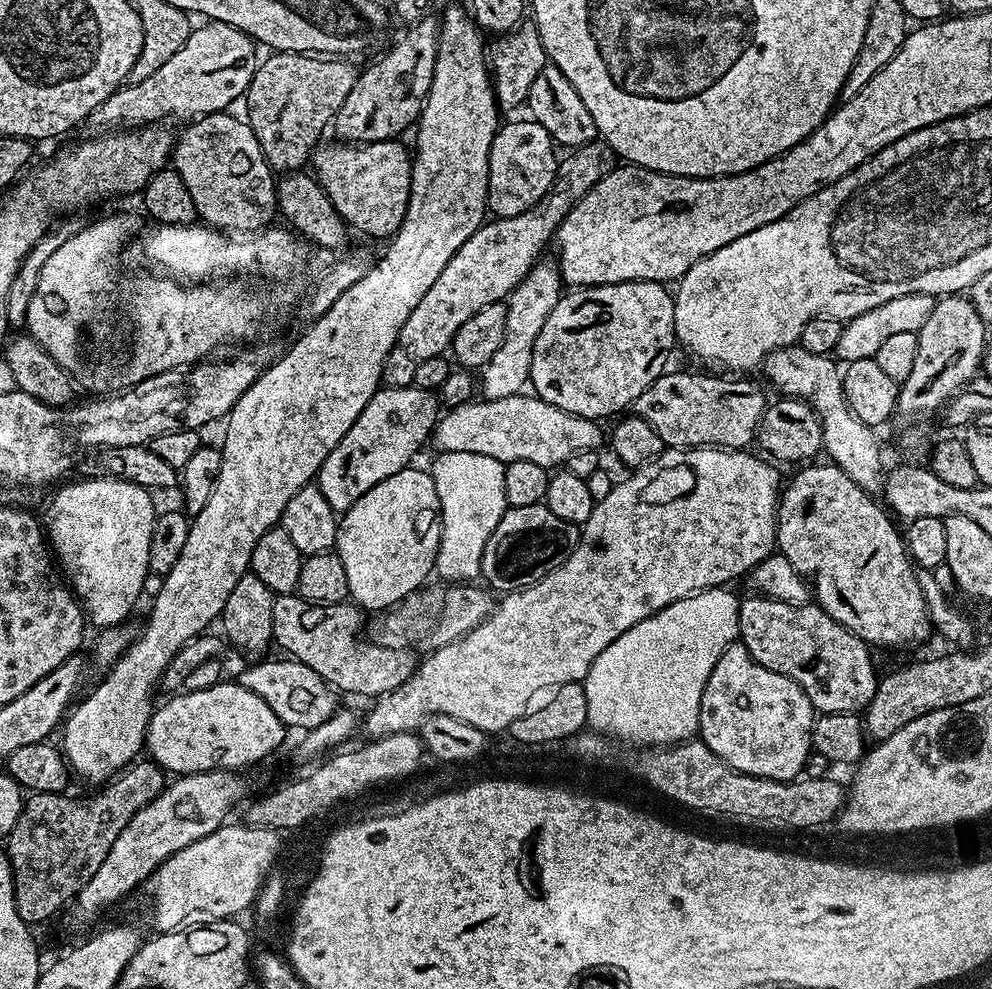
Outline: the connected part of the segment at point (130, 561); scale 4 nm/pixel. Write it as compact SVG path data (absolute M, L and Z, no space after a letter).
M80 478L77 484L68 484L52 496L48 509L42 515L42 524L50 541L51 551L66 577L67 583L74 589L75 595L82 601L87 619L96 623L97 629L121 625L132 612L136 599L141 599L144 591L144 579L150 575L150 530L158 508L152 505L153 493L149 489L115 478Z

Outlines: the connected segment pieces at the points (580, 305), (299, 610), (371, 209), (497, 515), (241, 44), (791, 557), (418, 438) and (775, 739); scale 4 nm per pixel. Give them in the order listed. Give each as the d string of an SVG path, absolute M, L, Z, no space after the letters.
M621 280L618 284L580 286L565 291L558 306L550 310L550 318L546 318L546 326L542 326L542 334L538 334L534 342L531 391L541 400L558 406L558 410L595 421L599 421L600 416L615 417L623 413L627 404L628 407L635 405L643 392L664 375L672 347L675 349L678 344L674 322L676 301L673 293L664 288L667 287L658 280Z
M280 594L272 611L272 638L288 651L285 653L291 659L310 666L310 670L331 684L337 693L353 692L356 696L379 698L408 681L418 667L418 660L408 648L387 648L371 639L363 640L360 637L363 615L365 613L352 602L314 604L298 594Z
M396 138L359 146L344 142L339 145L341 148L324 142L313 152L311 171L349 229L391 238L402 226L408 209L413 157L400 142Z
M442 452L435 458L437 460L430 465L430 471L440 503L440 545L434 572L437 577L445 576L445 581L448 582L472 582L480 576L482 550L486 548L486 538L490 538L494 526L498 526L504 509L508 507L504 465L489 456L469 452Z
M221 20L204 22L193 27L190 38L150 78L121 87L102 106L92 111L90 124L96 130L132 130L137 126L152 126L164 122L167 116L199 118L213 112L231 109L236 99L243 97L254 78L258 63L257 45L251 36Z
M812 462L807 466L801 467L797 471L801 472L789 484L787 481L786 487L783 489L776 510L776 548L778 549L779 555L787 558L790 566L794 566L794 570L798 570L801 576L807 579L811 591L814 593L815 603L823 608L826 614L830 614L830 618L834 618L839 624L846 626L846 630L850 630L858 638L862 638L865 644L875 646L879 649L878 647L904 648L907 644L922 643L928 635L930 637L933 635L934 629L931 620L928 618L928 607L922 598L922 590L918 586L918 578L916 577L917 569L909 557L901 529L898 530L892 525L893 517L883 507L880 509L872 501L875 499L869 493L862 491L840 467L831 462L820 463Z
M377 388L362 414L358 414L354 426L346 430L342 442L330 450L320 467L318 483L333 512L344 513L366 494L366 490L378 486L378 482L390 478L390 474L398 474L409 467L413 463L412 455L429 443L441 408L437 393L426 388Z
M731 644L710 670L700 703L698 736L735 772L771 780L797 779L812 751L813 723L814 709L807 694L790 678L766 670L744 644Z

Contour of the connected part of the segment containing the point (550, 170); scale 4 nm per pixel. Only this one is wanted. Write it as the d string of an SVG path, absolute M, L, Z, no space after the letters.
M525 118L499 128L488 159L488 208L502 217L520 215L534 207L556 178L555 151L552 135L537 120Z

